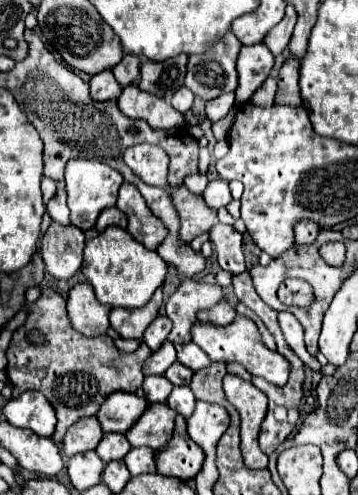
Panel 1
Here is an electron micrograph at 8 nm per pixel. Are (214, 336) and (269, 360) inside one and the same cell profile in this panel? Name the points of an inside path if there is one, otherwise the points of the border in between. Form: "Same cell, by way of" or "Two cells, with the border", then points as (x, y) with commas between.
Same cell, by way of (242, 343)

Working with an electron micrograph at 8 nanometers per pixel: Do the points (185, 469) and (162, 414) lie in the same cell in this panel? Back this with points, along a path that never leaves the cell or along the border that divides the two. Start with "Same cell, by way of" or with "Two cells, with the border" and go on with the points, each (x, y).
Two cells, with the border (155, 452), (158, 452), (170, 442), (175, 429), (177, 414)

